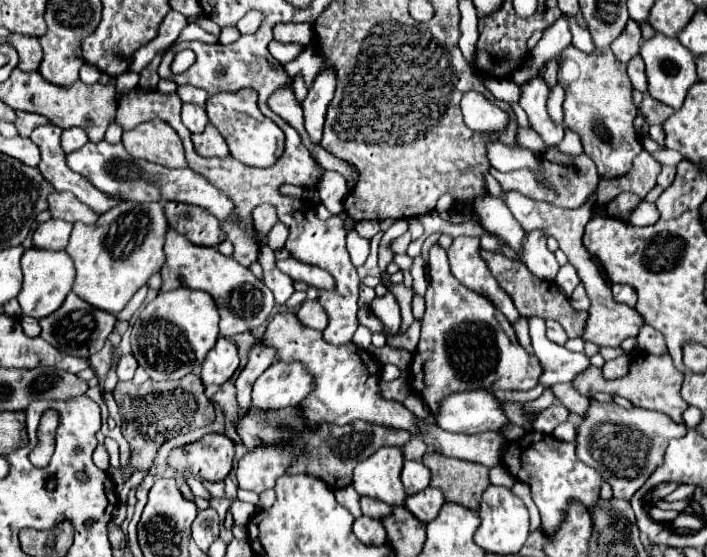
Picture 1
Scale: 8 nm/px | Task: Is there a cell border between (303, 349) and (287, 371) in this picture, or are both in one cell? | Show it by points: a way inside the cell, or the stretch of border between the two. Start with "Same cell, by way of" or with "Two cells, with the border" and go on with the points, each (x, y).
Two cells, with the border (277, 359), (284, 362), (301, 362), (302, 366), (315, 378), (314, 389), (299, 406)

